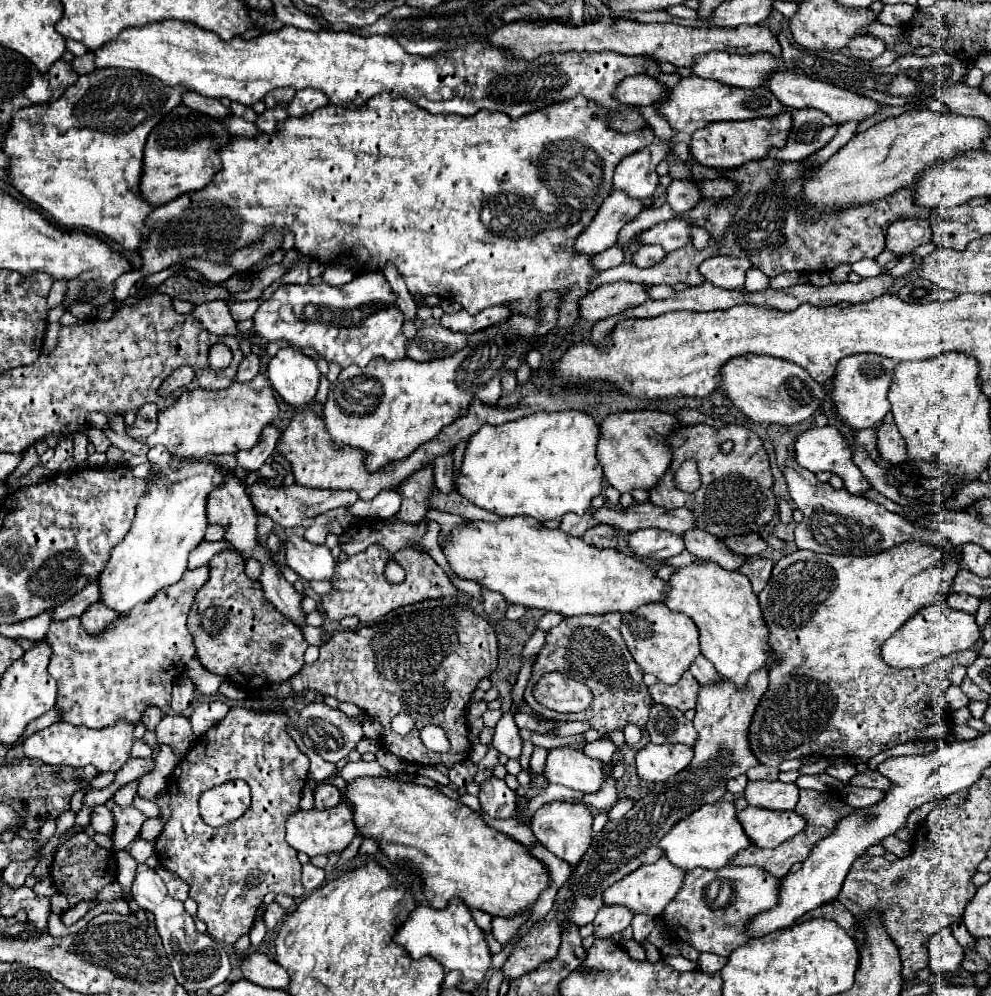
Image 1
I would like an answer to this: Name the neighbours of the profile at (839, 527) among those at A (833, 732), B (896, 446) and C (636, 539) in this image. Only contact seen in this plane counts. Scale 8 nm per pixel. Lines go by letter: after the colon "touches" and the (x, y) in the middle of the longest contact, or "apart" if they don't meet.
A: touches (881, 550)
B: apart
C: apart

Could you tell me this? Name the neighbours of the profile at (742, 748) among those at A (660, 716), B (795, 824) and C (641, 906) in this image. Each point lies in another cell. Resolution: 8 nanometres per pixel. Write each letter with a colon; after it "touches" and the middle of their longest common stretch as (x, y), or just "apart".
A: touches (696, 732)
B: apart
C: touches (626, 875)

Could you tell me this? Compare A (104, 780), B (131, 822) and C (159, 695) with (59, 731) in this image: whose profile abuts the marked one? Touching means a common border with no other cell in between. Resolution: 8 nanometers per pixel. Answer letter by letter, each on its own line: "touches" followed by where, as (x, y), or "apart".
A: touches (107, 771)
B: apart
C: touches (98, 728)

